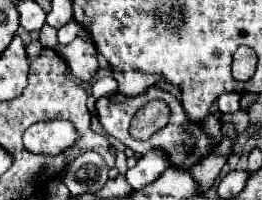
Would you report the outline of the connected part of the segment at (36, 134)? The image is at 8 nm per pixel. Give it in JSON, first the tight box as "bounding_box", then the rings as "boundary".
{"bounding_box":[24,121,78,155],"boundary":[[[40,121],[26,129],[24,149],[36,155],[60,155],[66,149],[76,147],[78,131],[68,121]]]}

